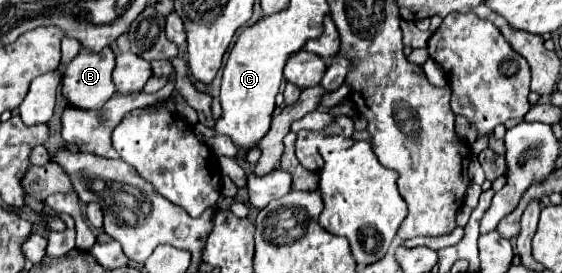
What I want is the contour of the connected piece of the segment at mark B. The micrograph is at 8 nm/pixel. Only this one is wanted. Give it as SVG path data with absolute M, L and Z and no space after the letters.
M105 46L101 52L91 52L87 48L81 48L79 54L65 66L61 74L61 92L67 102L67 106L81 108L81 110L97 110L101 108L113 94L115 94L115 84L111 80L115 68L115 54L109 46Z

